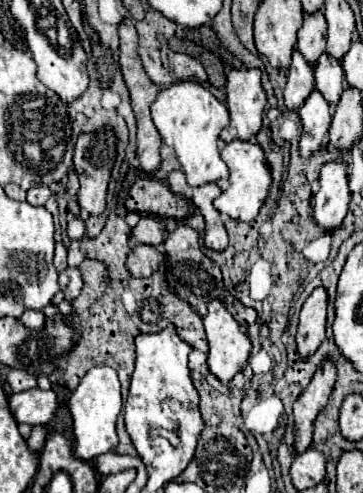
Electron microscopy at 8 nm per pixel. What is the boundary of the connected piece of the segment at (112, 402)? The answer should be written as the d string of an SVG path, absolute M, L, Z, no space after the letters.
M93 366L71 394L69 410L73 416L75 454L79 458L93 460L105 452L115 450L115 446L119 444L115 422L121 412L121 384L117 372L111 366Z

